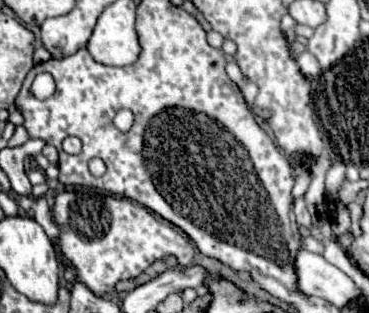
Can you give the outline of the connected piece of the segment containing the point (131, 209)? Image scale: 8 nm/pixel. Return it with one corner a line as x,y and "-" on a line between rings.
64,191
56,195
52,209
60,227
60,249
78,271
78,279
94,293
106,295
124,279
134,279
154,261
174,255
180,267
190,267
194,257
192,243
178,228
140,203
98,191

